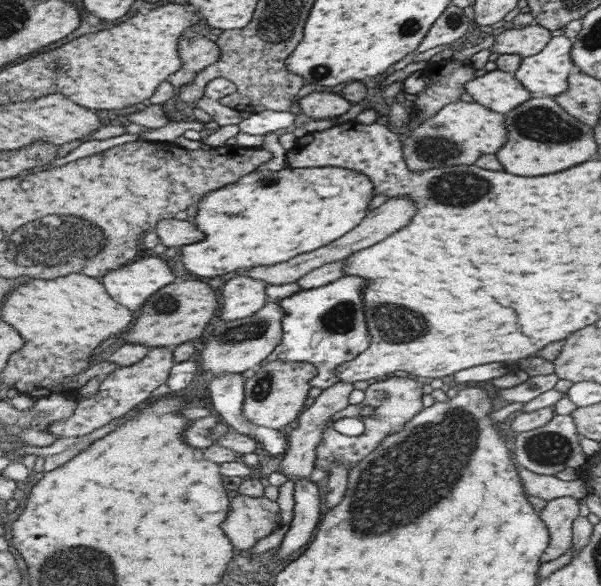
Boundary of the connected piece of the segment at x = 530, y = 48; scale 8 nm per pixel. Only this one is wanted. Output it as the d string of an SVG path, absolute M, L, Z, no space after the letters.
M530 24L526 27L500 30L495 33L494 45L490 52L501 54L517 54L529 57L542 52L552 40L551 31L544 26Z

